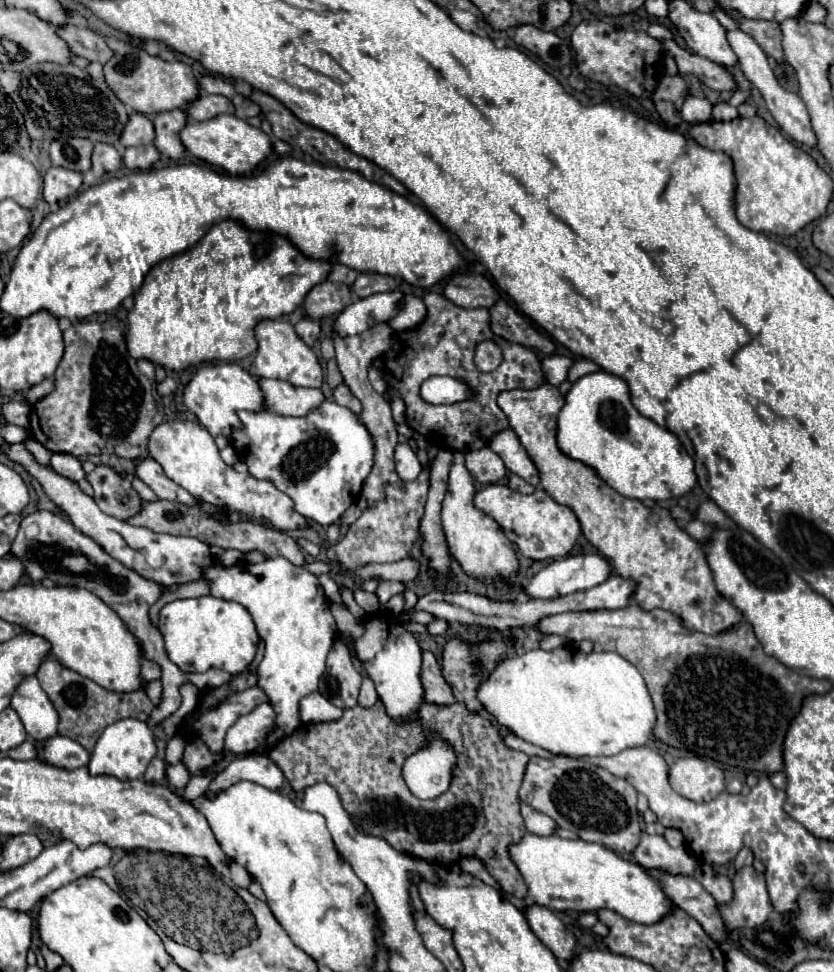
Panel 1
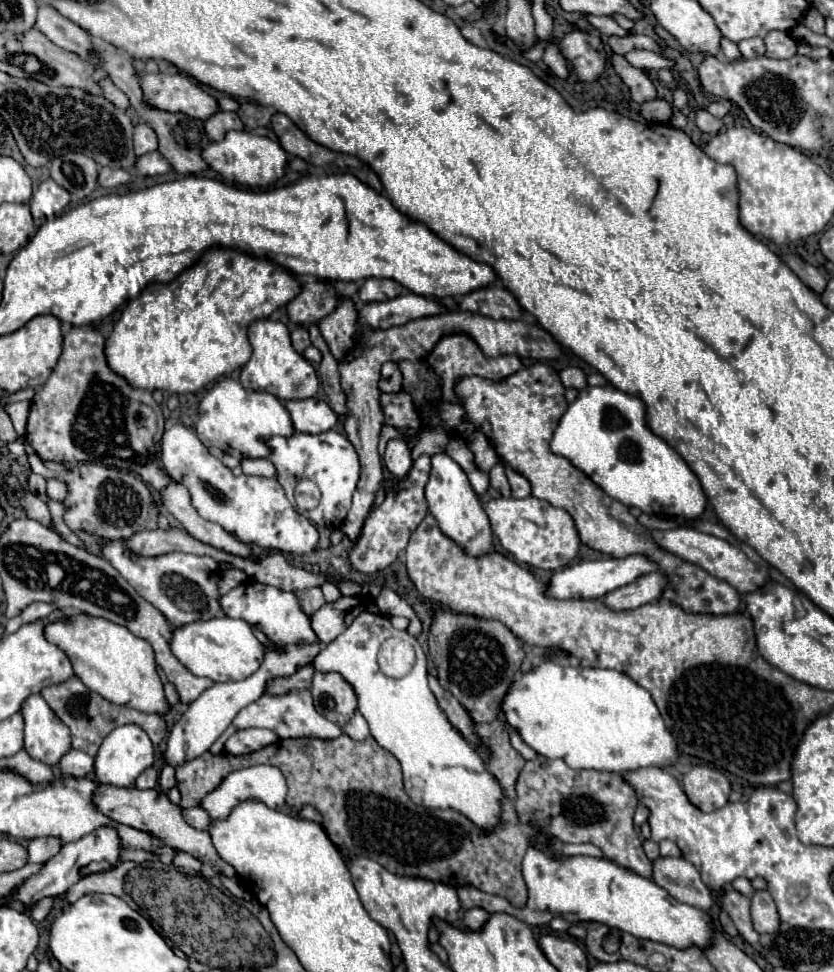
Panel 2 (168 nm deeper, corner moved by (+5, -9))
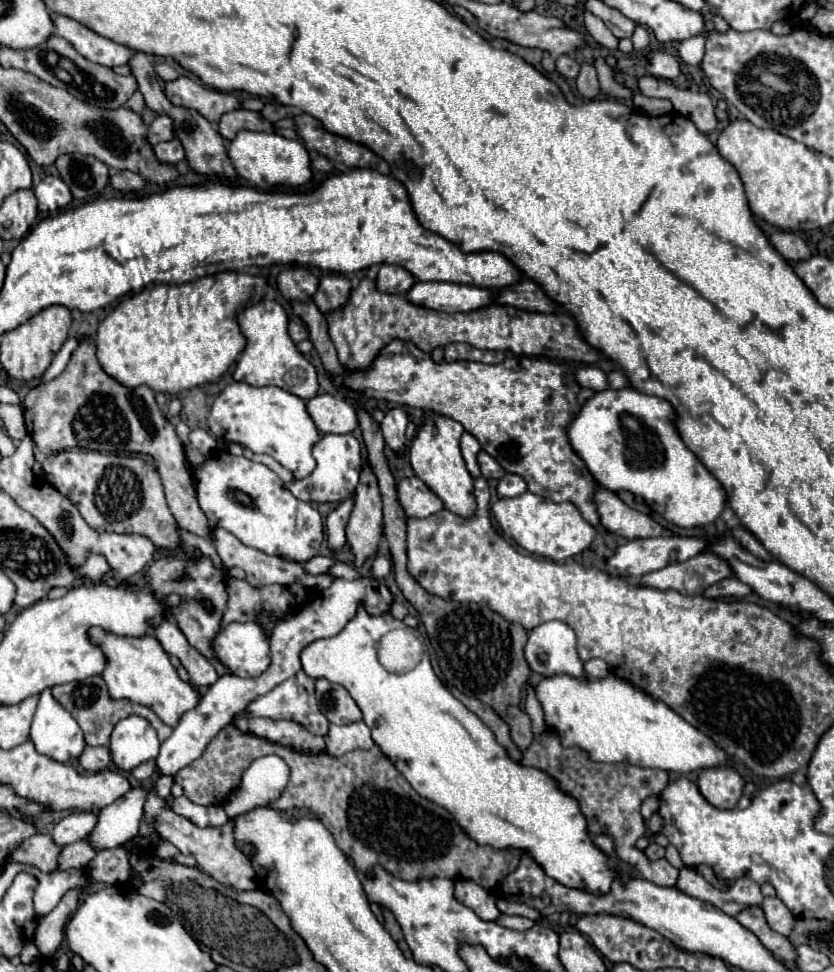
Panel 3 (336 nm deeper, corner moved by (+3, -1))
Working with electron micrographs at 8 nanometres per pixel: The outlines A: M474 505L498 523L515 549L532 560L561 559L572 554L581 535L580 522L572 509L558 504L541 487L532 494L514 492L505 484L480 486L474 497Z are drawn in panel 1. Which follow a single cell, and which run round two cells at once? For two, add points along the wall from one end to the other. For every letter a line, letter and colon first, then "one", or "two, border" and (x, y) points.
A: one

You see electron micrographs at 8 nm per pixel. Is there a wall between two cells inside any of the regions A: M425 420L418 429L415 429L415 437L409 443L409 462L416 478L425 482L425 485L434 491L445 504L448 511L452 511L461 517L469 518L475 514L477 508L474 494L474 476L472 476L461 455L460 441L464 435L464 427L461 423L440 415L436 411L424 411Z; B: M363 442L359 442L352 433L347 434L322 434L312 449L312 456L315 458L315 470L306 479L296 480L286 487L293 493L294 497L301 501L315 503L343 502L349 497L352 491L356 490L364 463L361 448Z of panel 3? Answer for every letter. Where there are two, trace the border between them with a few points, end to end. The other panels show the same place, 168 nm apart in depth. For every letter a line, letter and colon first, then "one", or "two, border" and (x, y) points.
A: one
B: one

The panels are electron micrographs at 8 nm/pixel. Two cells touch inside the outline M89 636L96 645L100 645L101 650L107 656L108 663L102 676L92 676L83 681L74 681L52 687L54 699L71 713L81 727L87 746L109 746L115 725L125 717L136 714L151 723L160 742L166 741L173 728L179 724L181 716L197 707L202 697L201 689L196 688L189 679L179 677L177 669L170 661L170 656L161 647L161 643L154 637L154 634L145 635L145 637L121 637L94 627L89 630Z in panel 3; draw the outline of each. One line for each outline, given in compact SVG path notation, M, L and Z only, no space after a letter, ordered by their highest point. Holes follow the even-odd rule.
M94 627L89 630L89 636L107 656L108 663L102 676L113 699L129 699L133 703L145 705L171 728L179 724L184 713L195 709L199 704L201 689L196 688L189 679L179 677L170 656L154 634L145 637L121 637Z
M92 676L85 678L83 681L54 685L52 687L52 695L75 718L75 721L77 721L84 733L87 746L109 746L113 728L119 721L125 719L125 717L129 717L129 715L138 714L140 717L147 719L152 727L154 727L160 742L166 741L173 731L173 728L163 723L149 707L133 703L129 699L113 699L108 693L103 676Z

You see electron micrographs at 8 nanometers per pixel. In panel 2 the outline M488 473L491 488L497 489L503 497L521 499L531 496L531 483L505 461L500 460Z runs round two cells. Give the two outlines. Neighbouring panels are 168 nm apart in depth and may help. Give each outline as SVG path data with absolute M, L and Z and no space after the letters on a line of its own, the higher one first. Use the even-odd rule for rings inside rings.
M500 460L500 462L503 465L503 468L505 468L505 476L507 477L507 480L509 480L512 497L521 499L531 496L531 483L529 483L521 473L517 473L515 469L512 469L505 461Z
M501 462L497 463L488 473L491 488L497 489L503 497L510 498L512 496L511 486L505 476L505 468L503 468Z

